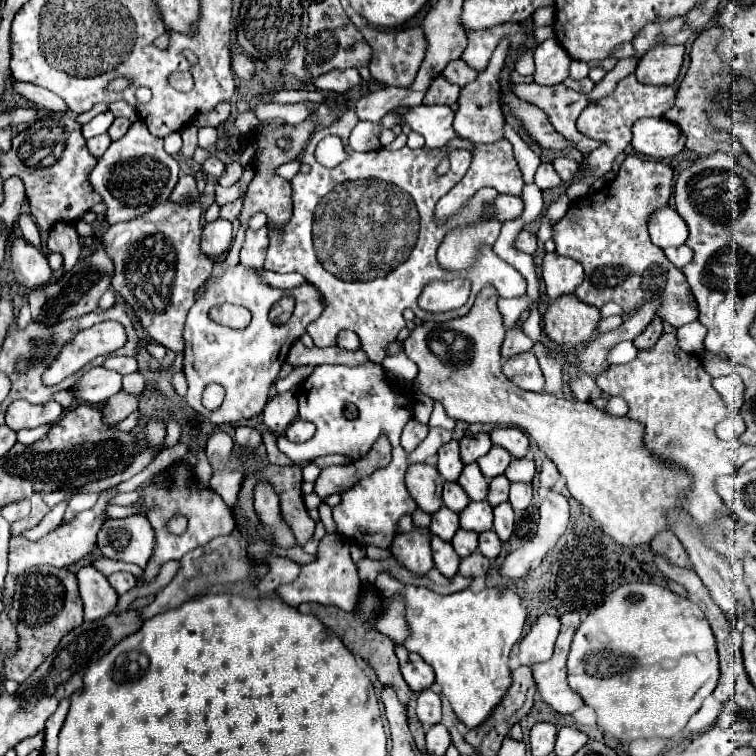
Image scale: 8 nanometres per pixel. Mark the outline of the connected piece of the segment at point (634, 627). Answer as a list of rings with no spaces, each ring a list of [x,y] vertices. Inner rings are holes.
[[[629,583],[617,587],[603,605],[595,607],[579,625],[567,657],[569,687],[595,709],[597,725],[629,743],[633,739],[679,735],[703,699],[717,687],[721,669],[713,631],[699,605],[655,583]]]

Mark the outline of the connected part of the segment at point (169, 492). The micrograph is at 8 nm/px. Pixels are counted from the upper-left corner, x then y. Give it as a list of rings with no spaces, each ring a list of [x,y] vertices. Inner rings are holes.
[[[175,463],[165,473],[167,473],[165,489],[161,489],[161,491],[147,489],[147,495],[143,497],[145,503],[153,505],[153,509],[147,509],[145,513],[147,513],[147,519],[151,521],[153,529],[155,529],[155,551],[153,551],[151,561],[145,567],[145,577],[137,579],[137,585],[155,579],[155,575],[159,573],[159,567],[163,563],[167,563],[171,559],[179,559],[185,553],[193,551],[195,547],[201,547],[201,545],[209,543],[211,539],[215,539],[219,535],[229,535],[235,527],[233,513],[225,505],[225,501],[211,489],[197,489],[193,471],[185,463]],[[175,515],[185,515],[188,518],[187,530],[181,535],[171,535],[171,531],[167,529],[167,521],[173,519]]]

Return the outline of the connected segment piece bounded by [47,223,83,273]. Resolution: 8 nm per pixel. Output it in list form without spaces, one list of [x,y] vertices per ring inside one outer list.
[[[57,223],[51,233],[49,233],[49,251],[59,251],[65,257],[65,265],[63,265],[63,273],[69,273],[73,269],[73,265],[77,263],[77,257],[81,255],[83,249],[83,241],[79,237],[79,233],[69,227],[71,223]]]

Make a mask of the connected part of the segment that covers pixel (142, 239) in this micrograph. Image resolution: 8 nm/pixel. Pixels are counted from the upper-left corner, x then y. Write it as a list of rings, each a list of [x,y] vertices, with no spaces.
[[[175,205],[149,209],[143,217],[111,225],[103,235],[107,253],[115,261],[111,287],[139,315],[143,329],[167,349],[183,351],[185,317],[195,303],[195,291],[207,281],[213,261],[199,253],[201,205]]]

